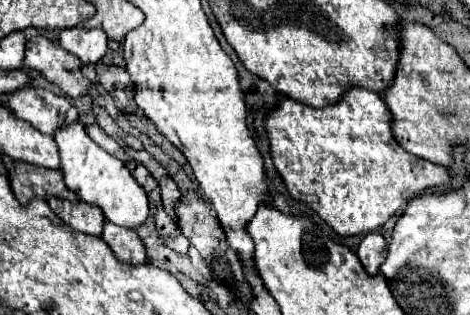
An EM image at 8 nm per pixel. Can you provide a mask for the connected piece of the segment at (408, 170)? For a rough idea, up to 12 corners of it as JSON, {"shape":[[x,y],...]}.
{"shape":[[375,92],[267,118],[289,194],[369,234],[449,170],[409,154]]}

